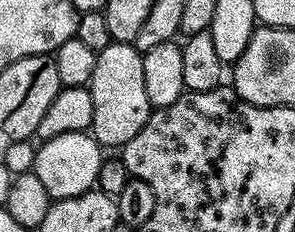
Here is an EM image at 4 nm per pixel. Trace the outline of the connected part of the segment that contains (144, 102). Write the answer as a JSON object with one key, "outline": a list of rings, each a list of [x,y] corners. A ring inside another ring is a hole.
{"outline":[[[111,41],[95,55],[95,67],[89,83],[93,96],[93,120],[90,135],[100,147],[122,148],[149,120],[153,109],[149,92],[145,92],[145,68],[143,54],[130,42]]]}

